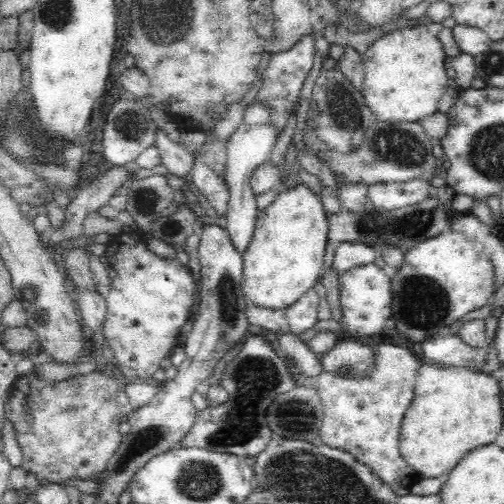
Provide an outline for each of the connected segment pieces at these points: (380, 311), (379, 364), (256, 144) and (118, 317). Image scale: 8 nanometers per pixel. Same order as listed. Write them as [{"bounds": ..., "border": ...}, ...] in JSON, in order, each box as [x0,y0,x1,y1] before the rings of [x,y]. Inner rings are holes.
[{"bounds":[339,264,390,336],"border":[[[375,264],[354,267],[339,278],[339,327],[347,336],[370,336],[382,331],[390,316],[389,278]]]},{"bounds":[316,342,423,497],"border":[[[372,342],[368,347],[371,349],[371,362],[362,374],[338,377],[324,371],[320,378],[316,378],[323,406],[319,435],[324,443],[344,447],[357,454],[396,493],[409,497],[410,487],[417,481],[417,477],[402,460],[397,438],[400,421],[413,397],[415,376],[423,364],[409,348],[397,344]]]},{"bounds":[222,106,276,252],"border":[[[250,106],[242,125],[227,139],[225,144],[227,159],[222,175],[231,193],[227,211],[224,214],[226,217],[226,230],[230,233],[230,238],[234,245],[242,252],[252,238],[257,216],[260,213],[256,203],[257,196],[251,188],[250,177],[258,166],[268,161],[276,139],[276,135],[270,129],[270,123],[267,122],[266,110]]]},{"bounds":[103,230,195,381],"border":[[[124,230],[108,237],[104,261],[114,267],[117,278],[107,296],[103,337],[114,362],[132,368],[138,381],[154,381],[160,361],[182,342],[183,330],[191,320],[195,281],[187,265],[177,259],[160,258],[148,249],[140,230]]]}]

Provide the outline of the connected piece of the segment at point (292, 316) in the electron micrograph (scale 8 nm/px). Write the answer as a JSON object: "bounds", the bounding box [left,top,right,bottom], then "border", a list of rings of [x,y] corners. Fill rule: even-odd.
{"bounds":[285,288,320,335],"border":[[[313,288],[297,300],[296,304],[285,310],[287,321],[295,331],[295,335],[314,328],[320,320],[318,314],[320,314],[320,296]]]}

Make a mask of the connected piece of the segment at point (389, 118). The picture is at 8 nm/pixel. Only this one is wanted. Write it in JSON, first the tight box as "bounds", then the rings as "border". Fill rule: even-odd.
{"bounds":[363,25,448,124],"border":[[[425,25],[394,30],[376,40],[364,53],[363,98],[376,122],[382,124],[417,124],[422,118],[438,111],[438,103],[448,90],[448,73],[444,66],[445,55],[436,36],[430,35]]]}

